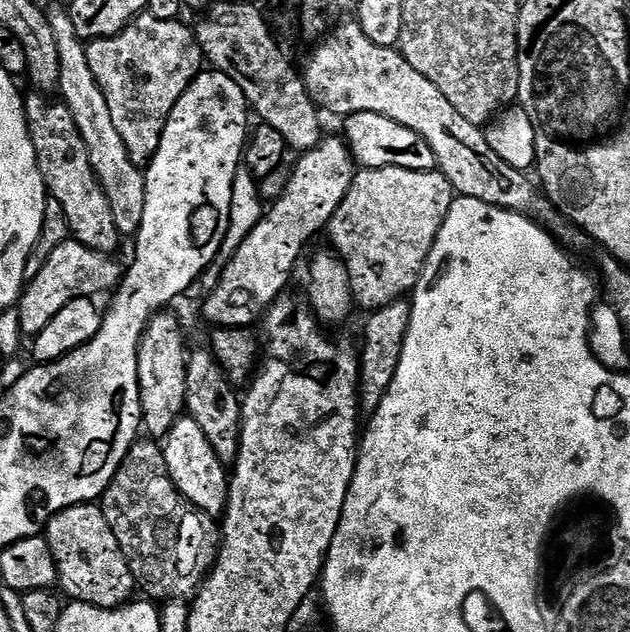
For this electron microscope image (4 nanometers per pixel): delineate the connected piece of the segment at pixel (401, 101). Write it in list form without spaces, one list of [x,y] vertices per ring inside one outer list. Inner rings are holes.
[[[347,20],[336,26],[329,37],[316,46],[319,47],[312,52],[307,71],[304,69],[301,77],[307,86],[307,95],[320,111],[327,113],[328,110],[338,116],[377,112],[377,116],[397,120],[397,124],[417,132],[421,140],[433,148],[439,173],[447,177],[458,197],[481,200],[502,210],[512,210],[534,218],[568,251],[576,252],[589,246],[584,230],[574,226],[540,193],[536,183],[531,183],[524,171],[505,164],[505,160],[501,160],[501,156],[489,148],[486,133],[480,127],[469,124],[469,120],[465,120],[465,116],[461,116],[461,112],[457,112],[457,108],[453,108],[453,104],[441,96],[441,88],[425,80],[425,76],[421,76],[413,64],[403,59],[398,49],[373,44],[373,40],[365,36],[355,20]]]

